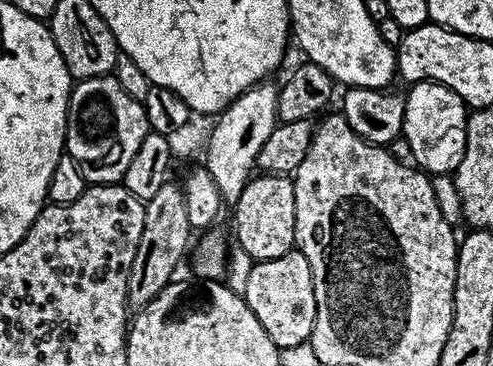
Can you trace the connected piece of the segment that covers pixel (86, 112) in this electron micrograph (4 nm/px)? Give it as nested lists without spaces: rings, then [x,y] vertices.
[[[113,74],[80,79],[71,86],[64,151],[81,163],[87,184],[121,184],[128,165],[132,165],[132,157],[136,157],[149,131],[142,100],[128,97],[124,85]]]

